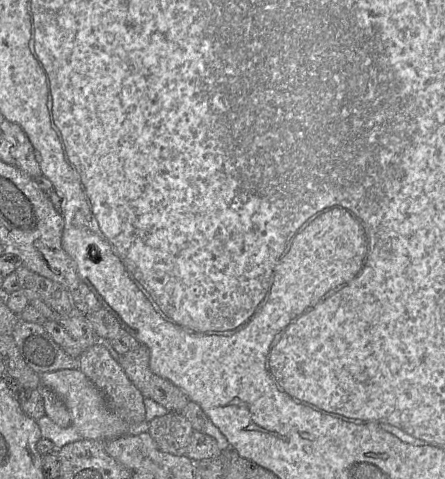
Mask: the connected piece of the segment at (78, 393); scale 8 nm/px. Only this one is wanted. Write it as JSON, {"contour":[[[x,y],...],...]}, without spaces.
{"contour":[[[62,369],[39,374],[41,384],[54,391],[64,402],[70,412],[72,426],[83,439],[106,442],[127,435],[138,435],[147,432],[149,422],[129,425],[122,418],[114,414],[107,406],[102,392],[79,369]]]}

